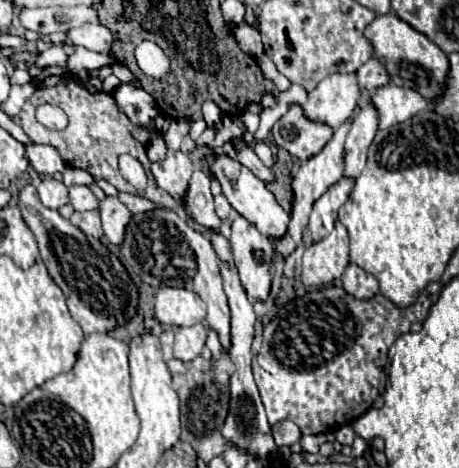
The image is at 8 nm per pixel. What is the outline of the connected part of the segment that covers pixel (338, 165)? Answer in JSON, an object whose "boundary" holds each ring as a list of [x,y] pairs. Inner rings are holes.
{"boundary":[[[350,121],[342,123],[342,125],[334,131],[334,135],[332,135],[332,139],[326,143],[326,147],[324,147],[318,155],[314,155],[312,159],[308,159],[308,161],[300,167],[300,171],[294,175],[294,181],[292,181],[294,203],[292,203],[292,215],[290,215],[288,235],[276,241],[278,251],[280,251],[282,257],[290,255],[290,253],[298,247],[298,243],[302,241],[302,233],[304,233],[304,229],[306,229],[306,225],[308,225],[308,215],[310,215],[310,209],[312,209],[314,201],[316,201],[320,195],[324,195],[330,185],[338,183],[338,181],[344,177],[344,141],[346,141],[346,133],[348,133],[348,131],[350,131]]]}

